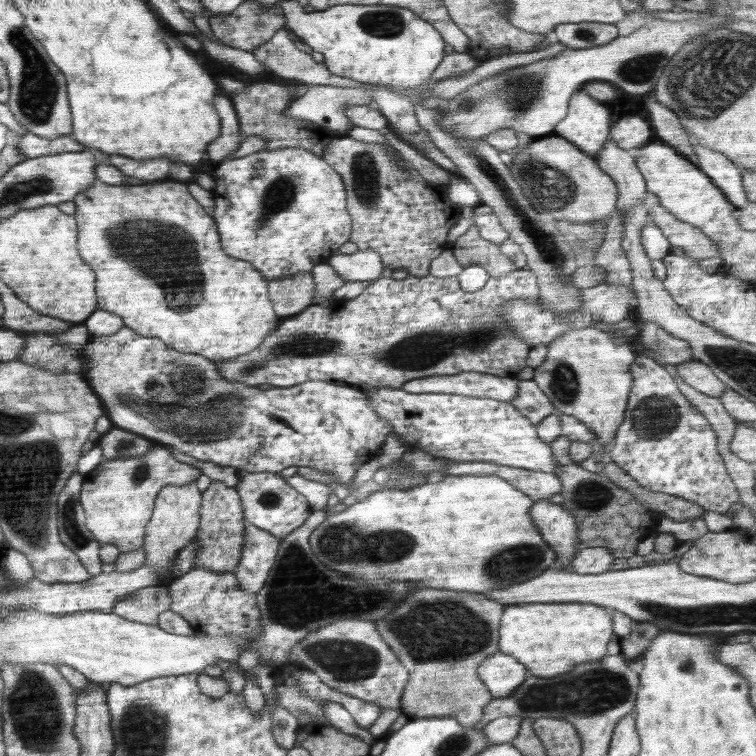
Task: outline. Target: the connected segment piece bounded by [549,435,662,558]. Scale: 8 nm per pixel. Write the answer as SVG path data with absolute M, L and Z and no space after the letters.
M560 435L549 444L553 457L556 462L559 462L557 464L559 472L554 472L559 476L562 483L562 490L559 492L560 496L562 496L562 503L559 505L568 509L577 518L578 536L582 546L607 548L614 555L614 558L630 558L630 556L634 556L636 554L636 546L640 540L650 534L658 534L657 520L662 517L661 514L657 510L652 510L649 506L644 506L641 502L638 502L633 498L629 490L620 488L606 476L590 472L575 463L569 455L571 443L567 436Z

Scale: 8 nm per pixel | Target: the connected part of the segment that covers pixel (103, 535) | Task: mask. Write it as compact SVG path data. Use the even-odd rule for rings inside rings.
M154 442L145 453L138 455L137 457L122 457L122 458L113 458L110 460L103 459L103 461L92 471L83 475L84 484L82 484L81 493L80 493L80 504L85 512L85 525L88 527L88 530L94 535L94 538L97 540L99 544L111 544L116 546L121 553L127 553L137 548L143 546L143 542L145 539L145 526L150 522L151 516L153 513L153 508L155 505L156 495L168 485L176 485L182 486L190 484L190 482L196 481L196 479L203 474L200 469L197 467L192 467L192 465L188 465L186 463L179 462L174 459L172 453L170 453L164 445L158 444Z

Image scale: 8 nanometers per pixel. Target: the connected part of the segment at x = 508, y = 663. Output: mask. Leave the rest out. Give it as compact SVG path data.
M496 651L478 666L478 676L493 697L504 698L512 694L529 675L526 666L514 658Z

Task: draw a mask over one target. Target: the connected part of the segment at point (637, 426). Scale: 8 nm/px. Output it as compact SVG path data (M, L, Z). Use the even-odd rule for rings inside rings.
M638 354L629 369L634 380L624 420L615 434L615 447L609 452L612 462L647 489L694 502L705 511L729 514L727 512L732 504L740 501L739 492L733 478L728 474L723 456L717 447L717 434L707 418L679 392L672 375L650 356Z

